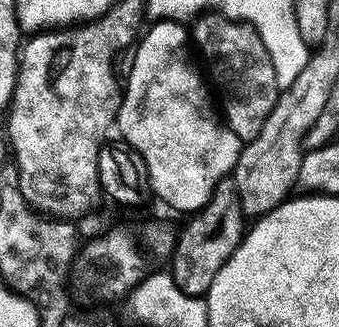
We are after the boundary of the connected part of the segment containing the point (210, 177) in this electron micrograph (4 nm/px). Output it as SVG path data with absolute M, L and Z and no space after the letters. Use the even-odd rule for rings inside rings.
M159 20L151 25L150 29L147 27L141 33L133 49L134 61L130 64L130 77L127 80L125 77L124 80L122 105L118 107L116 128L117 131L122 131L122 136L126 139L123 141L133 148L136 154L140 154L140 158L144 158L149 191L153 195L155 192L168 207L175 208L178 212L186 212L185 214L193 214L210 201L219 179L233 173L244 141L226 125L215 101L214 104L210 101L211 89L203 73L198 73L190 61L192 36L187 25L177 20Z

